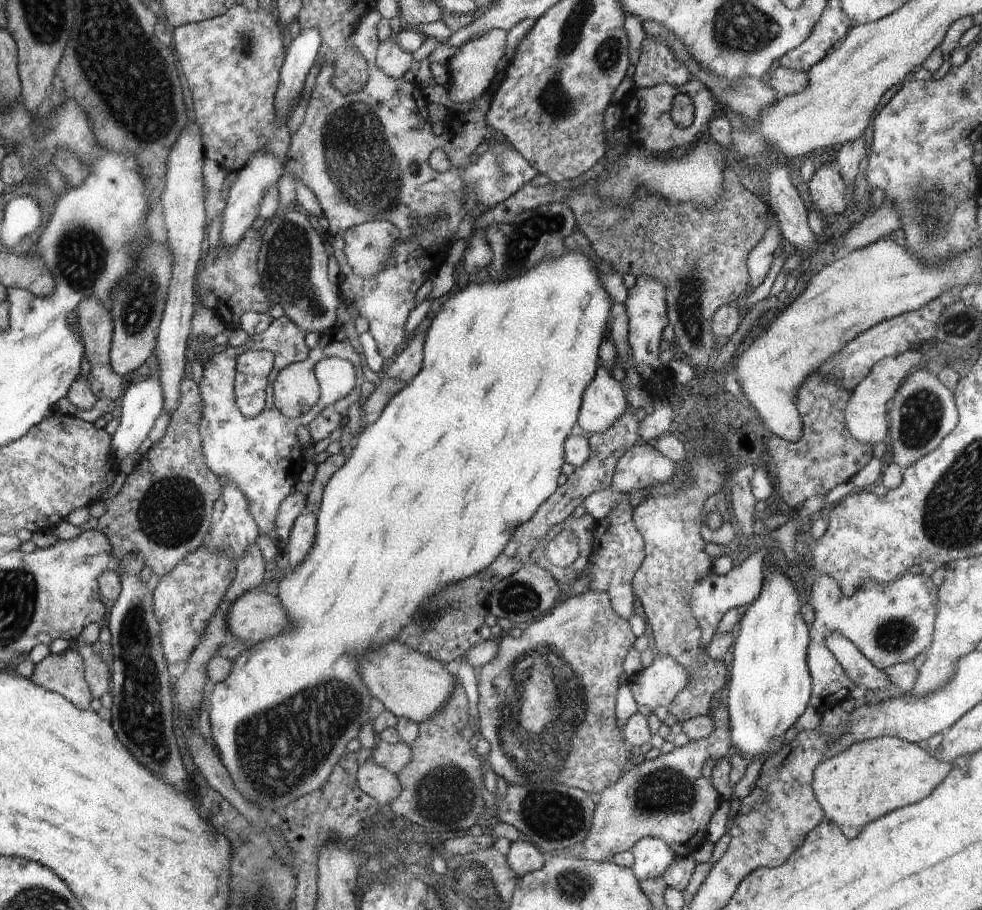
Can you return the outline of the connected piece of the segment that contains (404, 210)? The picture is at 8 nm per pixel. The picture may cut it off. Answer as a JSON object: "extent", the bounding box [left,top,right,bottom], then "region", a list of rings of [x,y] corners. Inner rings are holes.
{"extent":[284,9,510,362],"region":[[[373,9],[361,19],[351,37],[355,50],[364,58],[368,66],[369,78],[365,88],[358,93],[342,95],[333,86],[334,66],[324,65],[316,78],[316,86],[312,90],[306,118],[296,133],[291,136],[291,144],[284,166],[286,166],[286,170],[297,175],[307,188],[310,188],[319,201],[323,216],[329,224],[327,242],[334,249],[333,256],[340,267],[341,279],[338,286],[344,300],[343,306],[349,307],[353,312],[358,312],[366,318],[370,334],[378,344],[380,354],[384,360],[390,362],[396,356],[395,352],[406,344],[405,324],[410,312],[416,306],[414,303],[416,292],[435,271],[432,266],[434,262],[428,262],[429,272],[422,269],[420,260],[418,260],[420,258],[418,252],[420,250],[426,252],[426,250],[430,250],[430,247],[438,244],[446,247],[448,252],[452,240],[454,240],[453,237],[458,231],[458,225],[467,214],[464,202],[468,190],[462,168],[465,163],[476,158],[485,146],[494,143],[491,138],[491,128],[486,123],[486,116],[492,100],[490,94],[499,88],[506,79],[510,60],[505,56],[503,60],[500,60],[495,80],[484,94],[489,95],[490,99],[483,96],[477,99],[468,114],[456,115],[456,110],[450,110],[447,129],[442,135],[437,136],[431,130],[433,122],[430,119],[429,104],[420,86],[416,82],[406,82],[404,79],[387,76],[376,65],[379,44],[377,25],[380,20],[381,15]],[[437,149],[442,150],[449,159],[449,170],[444,173],[435,172],[428,164],[430,154]],[[416,215],[418,220],[414,222],[413,217]],[[371,221],[387,221],[394,224],[394,227],[400,232],[400,237],[391,248],[391,265],[386,266],[386,269],[376,277],[364,279],[357,276],[347,262],[344,253],[345,244],[342,239],[346,230]]]}

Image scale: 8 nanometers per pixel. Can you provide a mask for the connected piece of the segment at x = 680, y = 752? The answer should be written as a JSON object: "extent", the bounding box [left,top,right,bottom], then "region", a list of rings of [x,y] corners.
{"extent":[572,699,731,863],"region":[[[723,699],[719,701],[720,704],[715,700],[712,702],[711,718],[715,720],[715,730],[708,739],[690,741],[669,754],[644,761],[600,793],[590,831],[582,844],[573,850],[572,856],[600,863],[630,851],[645,837],[664,842],[679,858],[687,858],[698,850],[707,838],[710,820],[722,802],[711,780],[702,775],[702,768],[708,758],[716,761],[731,750],[728,712]]]}

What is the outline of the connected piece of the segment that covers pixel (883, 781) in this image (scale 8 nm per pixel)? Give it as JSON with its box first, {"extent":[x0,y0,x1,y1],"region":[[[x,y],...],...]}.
{"extent":[812,736,953,838],"region":[[[882,736],[856,742],[838,756],[821,761],[813,771],[812,789],[825,820],[834,822],[847,838],[856,838],[873,821],[927,798],[944,781],[950,770],[953,770],[950,763],[938,761],[929,750],[922,750],[915,743],[899,737]]]}

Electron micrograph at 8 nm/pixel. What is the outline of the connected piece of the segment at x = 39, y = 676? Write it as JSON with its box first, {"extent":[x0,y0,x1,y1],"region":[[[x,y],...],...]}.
{"extent":[29,646,93,711],"region":[[[74,646],[62,655],[49,655],[35,666],[29,679],[46,691],[60,694],[82,711],[91,711],[93,696],[85,680],[81,657]]]}

